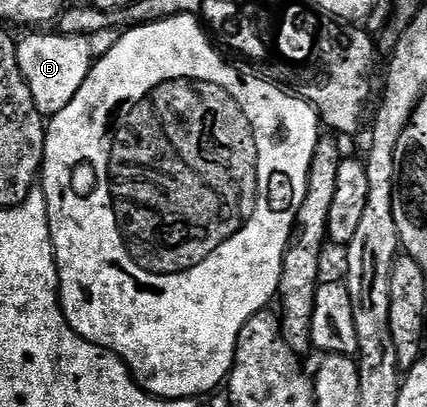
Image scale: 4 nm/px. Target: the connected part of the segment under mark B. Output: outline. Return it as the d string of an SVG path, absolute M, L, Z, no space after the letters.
M56 35L25 36L17 40L19 70L23 70L27 86L31 86L31 98L35 98L35 106L46 118L59 114L59 110L63 110L67 102L79 94L79 86L83 86L95 59L91 54L88 36Z

